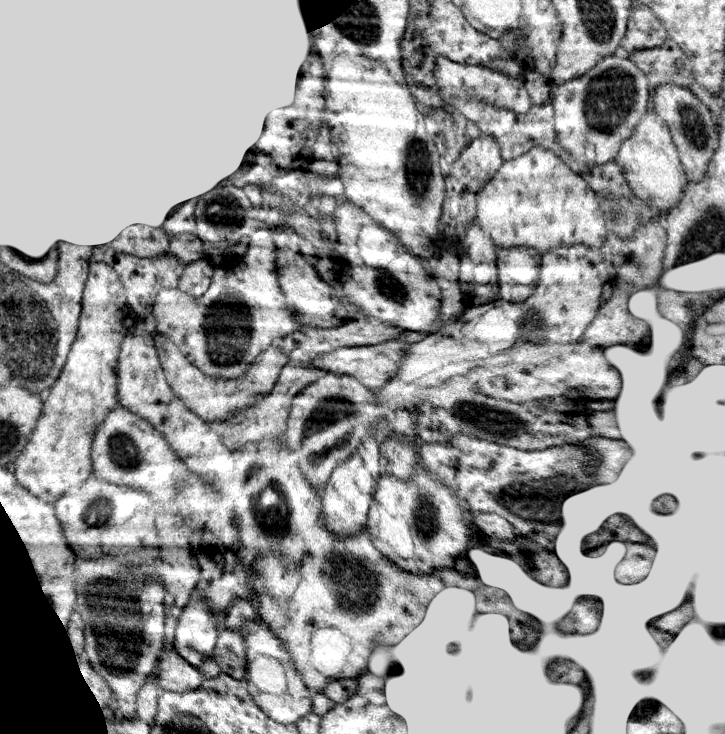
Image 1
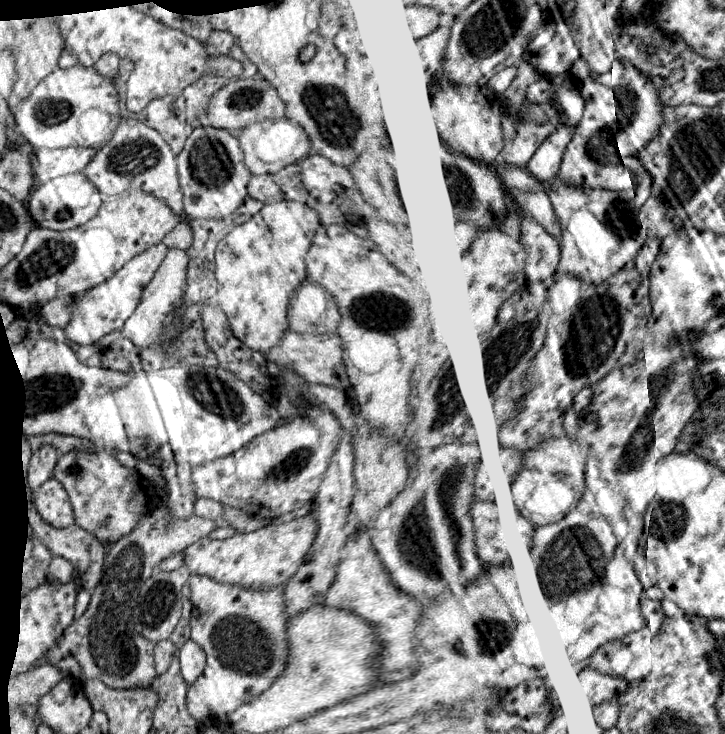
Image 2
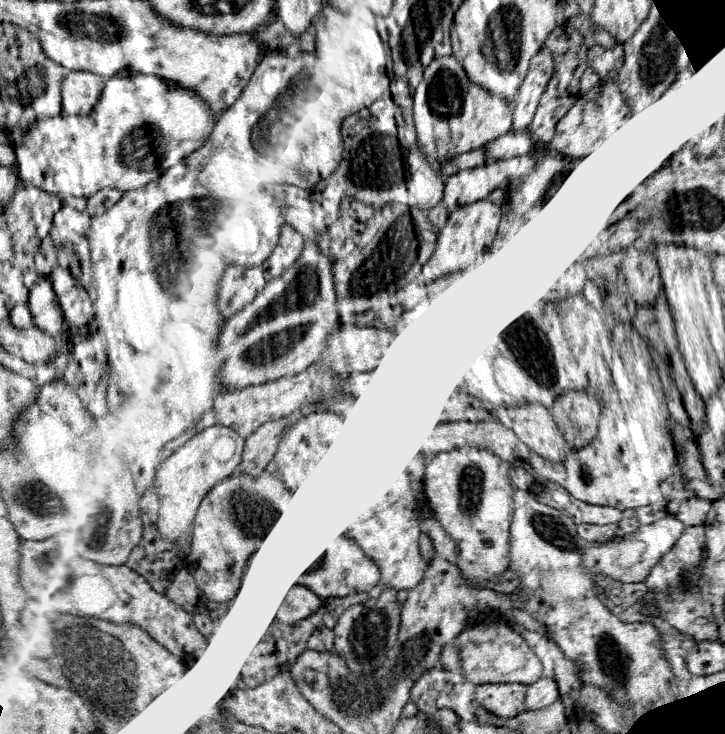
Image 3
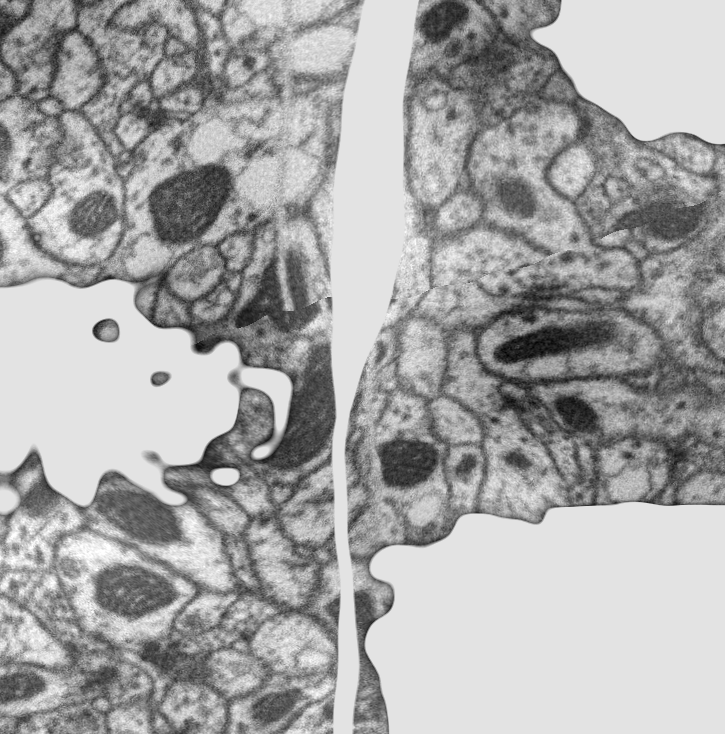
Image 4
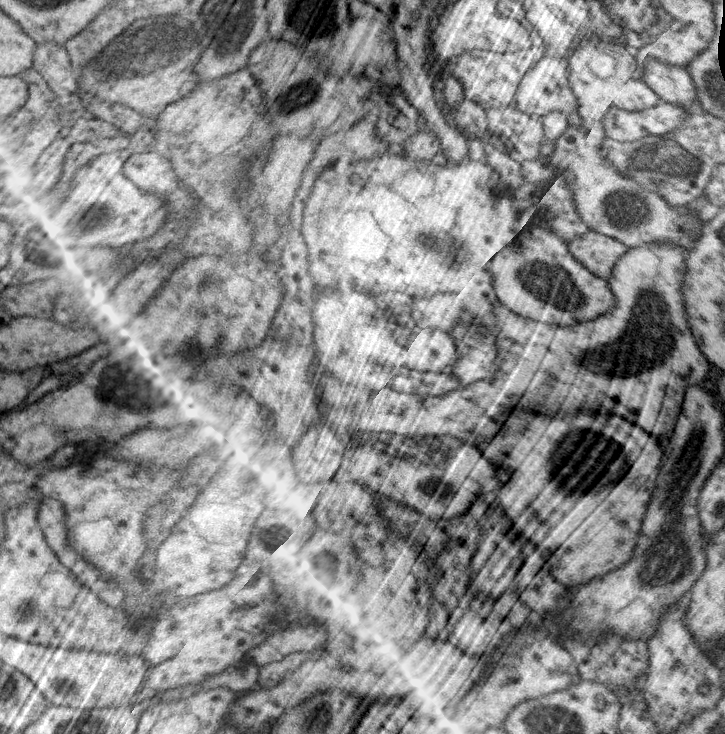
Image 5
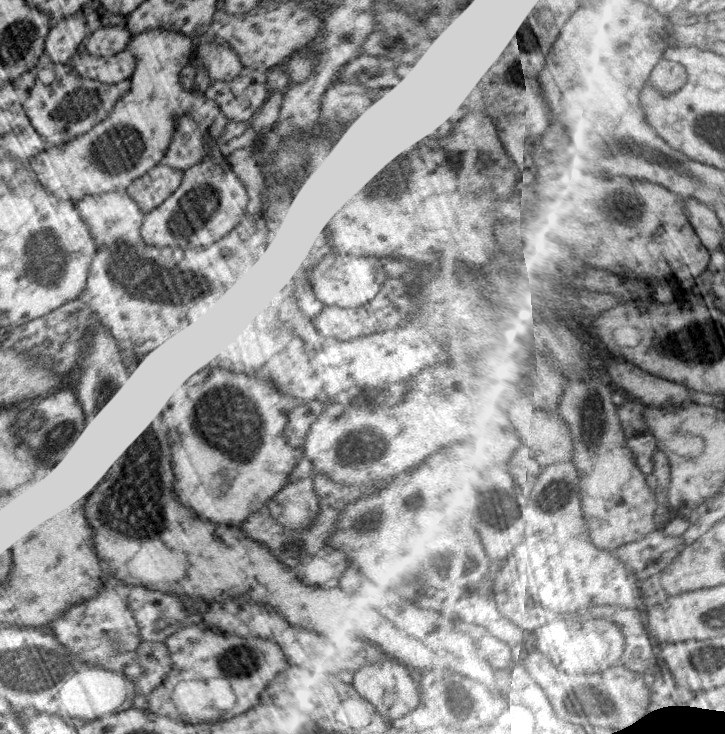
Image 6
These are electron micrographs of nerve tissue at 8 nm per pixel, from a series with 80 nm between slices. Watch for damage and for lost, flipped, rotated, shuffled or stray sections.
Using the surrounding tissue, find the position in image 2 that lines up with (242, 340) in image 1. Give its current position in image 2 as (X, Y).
(259, 638)

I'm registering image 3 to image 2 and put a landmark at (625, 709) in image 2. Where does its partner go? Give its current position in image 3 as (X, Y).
(29, 282)

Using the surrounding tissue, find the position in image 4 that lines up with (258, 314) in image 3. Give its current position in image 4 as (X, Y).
(264, 259)

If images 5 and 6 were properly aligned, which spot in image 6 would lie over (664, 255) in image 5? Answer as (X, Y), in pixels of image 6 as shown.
(90, 199)

